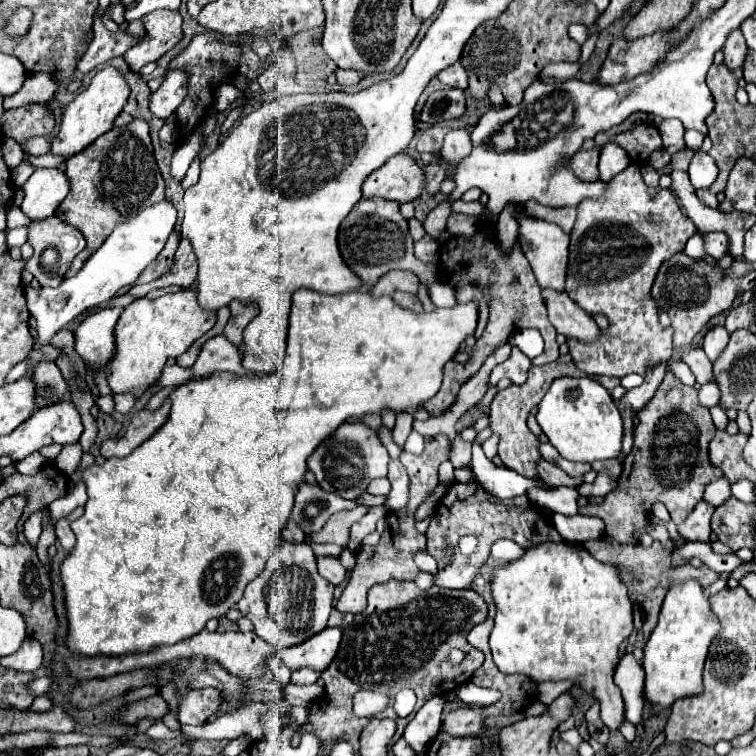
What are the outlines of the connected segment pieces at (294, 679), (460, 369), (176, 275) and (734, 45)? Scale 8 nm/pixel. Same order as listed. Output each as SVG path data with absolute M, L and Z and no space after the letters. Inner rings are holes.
M305 667L292 671L290 681L291 683L298 683L298 685L310 685L314 684L318 678L319 673L309 667Z
M478 231L476 237L468 243L464 243L462 237L452 237L448 239L442 249L440 249L440 271L438 271L438 279L448 283L450 287L458 289L464 285L478 285L478 287L486 287L490 291L490 317L488 317L488 325L480 337L480 341L476 341L476 345L472 347L470 359L464 365L452 365L446 363L444 365L444 383L442 389L438 391L438 395L434 395L430 401L422 403L420 407L424 407L430 415L444 415L456 401L456 395L460 391L460 387L474 375L478 373L478 369L482 367L482 363L500 347L508 341L508 331L516 331L522 327L534 327L538 329L544 337L544 353L532 359L533 365L544 365L552 363L560 357L558 353L558 343L556 343L556 329L550 325L548 315L546 315L546 307L540 299L540 287L538 281L534 277L534 271L530 267L530 263L526 261L524 253L518 249L518 245L512 249L510 255L502 255L496 235L494 231Z
M180 239L180 245L176 249L174 255L174 263L172 269L158 277L156 281L150 281L146 285L134 285L130 289L130 295L134 297L144 297L148 291L152 289L160 289L160 287L168 287L168 285L180 285L180 287L190 287L192 283L196 283L196 255L192 251L192 245L188 239Z
M740 29L732 31L726 39L726 45L724 45L724 65L730 69L730 71L736 71L744 65L744 59L746 59L746 53L748 53L748 47L744 43L744 37L740 33Z

